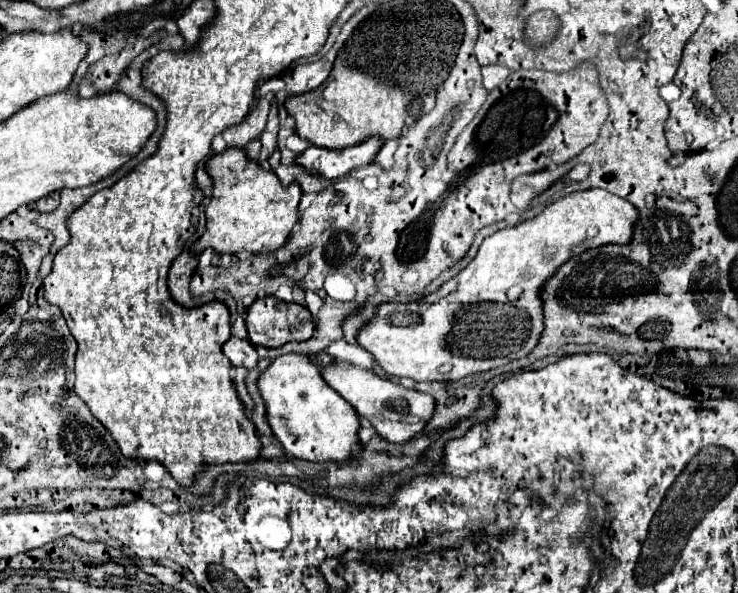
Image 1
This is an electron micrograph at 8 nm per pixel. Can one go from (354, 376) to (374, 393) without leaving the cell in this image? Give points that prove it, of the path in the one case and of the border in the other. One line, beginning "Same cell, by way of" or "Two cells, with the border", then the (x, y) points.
Same cell, by way of (364, 386)

